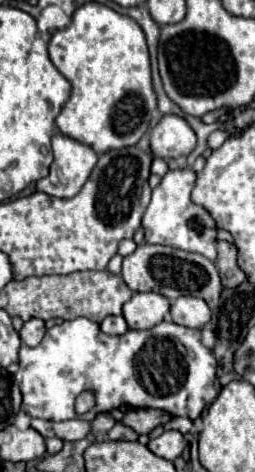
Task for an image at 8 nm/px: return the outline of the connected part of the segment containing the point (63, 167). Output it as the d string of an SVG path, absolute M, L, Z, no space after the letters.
M60 132L52 136L52 150L54 162L50 166L50 174L34 182L34 188L56 198L72 198L88 180L98 162L98 154L90 146Z

